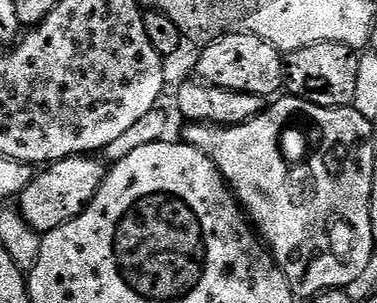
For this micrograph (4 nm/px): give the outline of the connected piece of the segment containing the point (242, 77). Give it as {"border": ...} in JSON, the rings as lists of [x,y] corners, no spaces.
{"border":[[[230,32],[227,36],[217,38],[206,45],[199,56],[200,81],[213,88],[224,88],[230,92],[244,92],[250,96],[275,98],[285,88],[285,56],[278,52],[265,38],[257,38],[257,34]]]}

